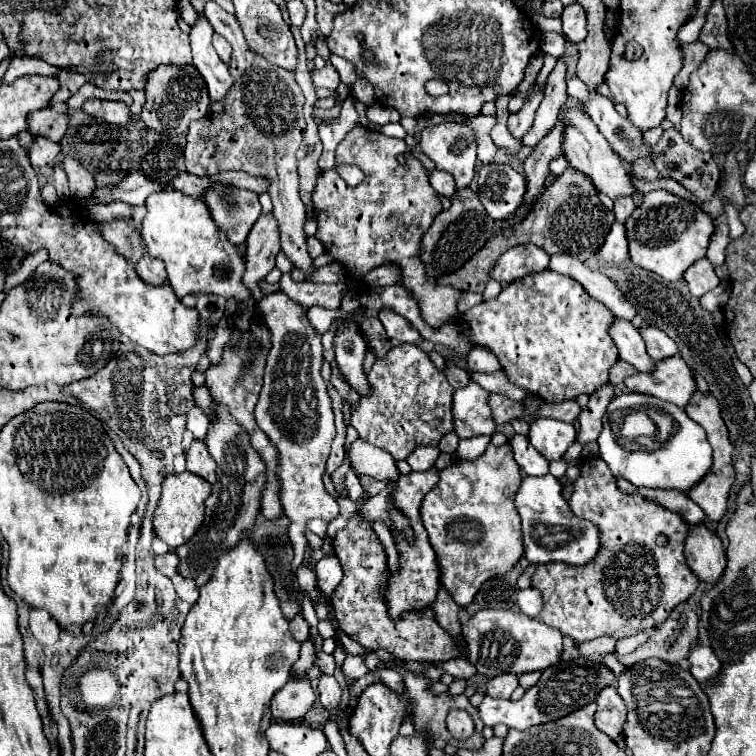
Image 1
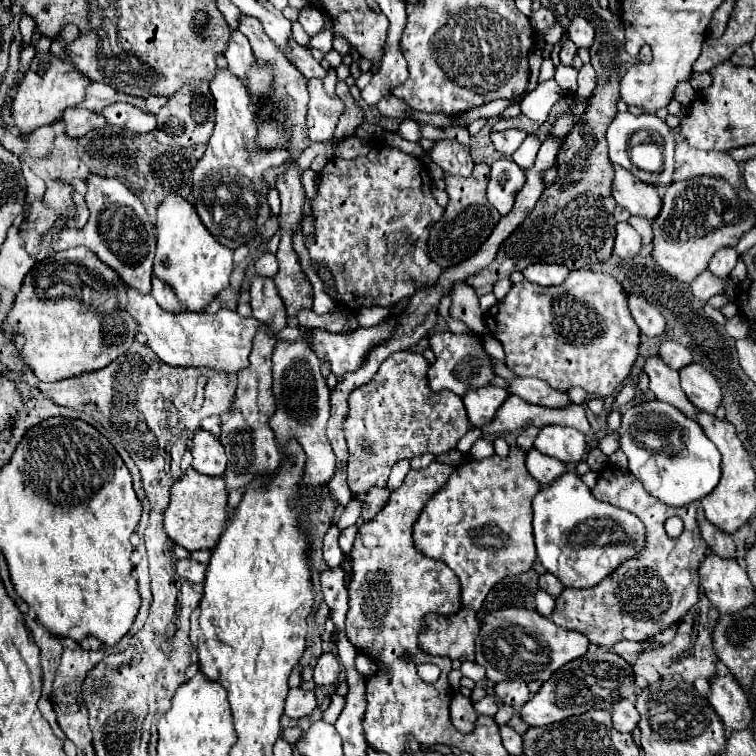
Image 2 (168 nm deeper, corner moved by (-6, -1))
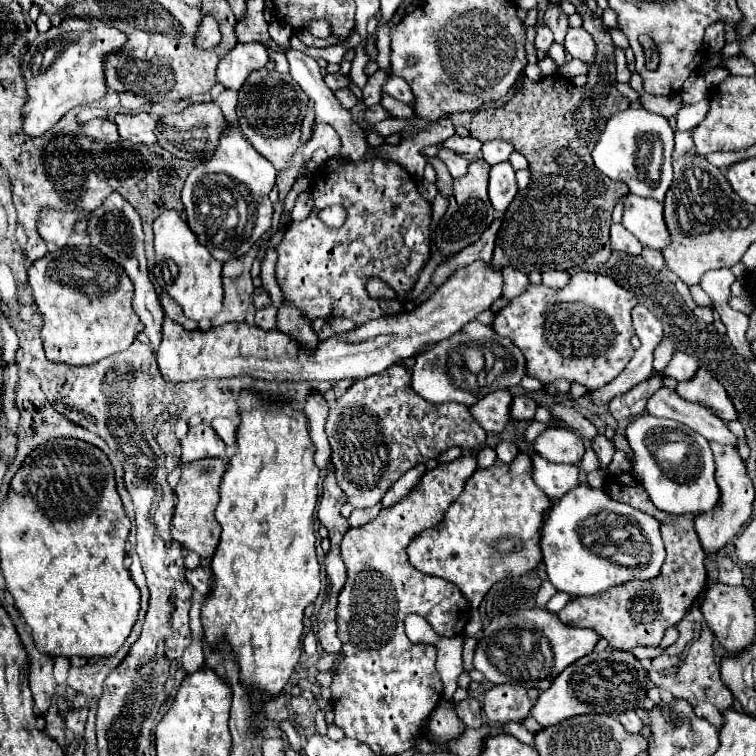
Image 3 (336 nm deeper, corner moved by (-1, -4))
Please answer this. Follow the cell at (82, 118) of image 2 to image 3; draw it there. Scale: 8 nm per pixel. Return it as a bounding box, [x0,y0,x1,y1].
[81,119,119,143]

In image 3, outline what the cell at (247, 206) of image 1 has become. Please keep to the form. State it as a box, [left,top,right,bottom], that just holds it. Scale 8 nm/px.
[183,119,275,261]

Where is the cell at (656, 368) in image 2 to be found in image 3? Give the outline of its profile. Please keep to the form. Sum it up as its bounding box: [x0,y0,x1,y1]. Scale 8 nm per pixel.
[647,387,737,447]

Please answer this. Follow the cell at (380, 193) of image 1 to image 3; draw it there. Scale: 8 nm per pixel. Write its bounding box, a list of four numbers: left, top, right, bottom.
[275,157,433,325]

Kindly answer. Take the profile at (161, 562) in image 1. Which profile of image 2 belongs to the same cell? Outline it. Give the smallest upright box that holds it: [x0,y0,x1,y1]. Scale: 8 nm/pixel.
[176,560,206,584]

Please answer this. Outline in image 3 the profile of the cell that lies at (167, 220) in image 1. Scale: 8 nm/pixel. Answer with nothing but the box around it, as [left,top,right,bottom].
[153,209,223,319]

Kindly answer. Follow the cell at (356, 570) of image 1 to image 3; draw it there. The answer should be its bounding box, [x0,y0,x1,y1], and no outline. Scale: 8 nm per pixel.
[463,637,477,671]

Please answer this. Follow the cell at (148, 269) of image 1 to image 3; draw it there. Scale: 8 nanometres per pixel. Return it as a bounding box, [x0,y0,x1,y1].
[161,293,197,329]

